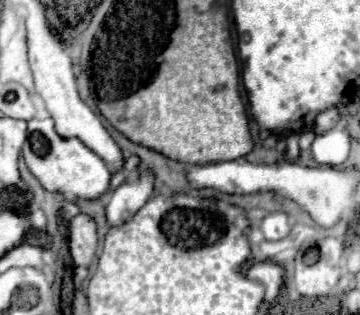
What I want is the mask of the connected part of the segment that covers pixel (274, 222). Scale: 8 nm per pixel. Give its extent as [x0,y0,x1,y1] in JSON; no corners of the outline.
[261,212,291,240]

